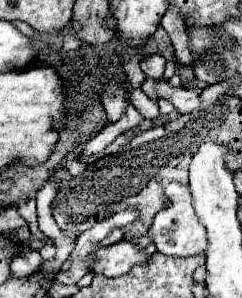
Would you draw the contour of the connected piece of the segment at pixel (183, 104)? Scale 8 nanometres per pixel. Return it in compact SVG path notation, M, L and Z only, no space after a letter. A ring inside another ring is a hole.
M168 81L156 83L156 97L170 101L178 109L178 113L192 113L200 107L196 91L186 89L186 87L174 87Z

